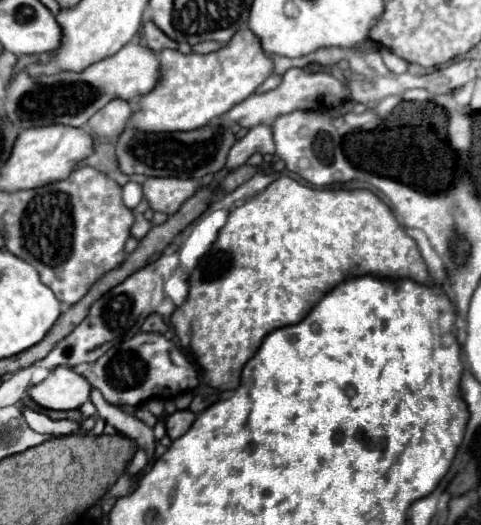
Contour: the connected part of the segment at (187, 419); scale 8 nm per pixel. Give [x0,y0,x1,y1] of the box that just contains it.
[166,409,196,439]

